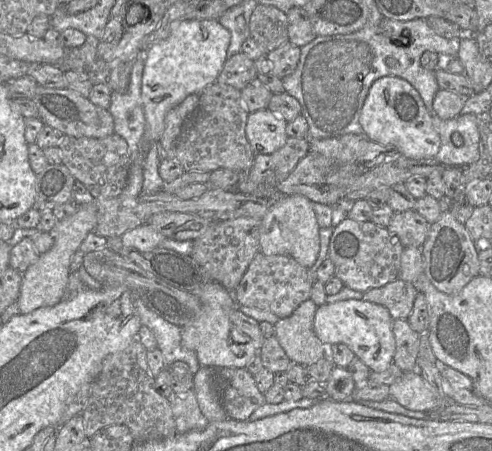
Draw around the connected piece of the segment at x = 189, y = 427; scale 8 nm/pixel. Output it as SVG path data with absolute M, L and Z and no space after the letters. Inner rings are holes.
M194 389L178 395L172 392L168 400L171 405L177 433L200 431L209 424L209 421L199 408Z

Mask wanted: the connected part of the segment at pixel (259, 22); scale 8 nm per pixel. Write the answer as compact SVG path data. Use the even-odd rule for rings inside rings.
M260 5L249 20L249 37L269 53L289 42L287 15L274 6Z

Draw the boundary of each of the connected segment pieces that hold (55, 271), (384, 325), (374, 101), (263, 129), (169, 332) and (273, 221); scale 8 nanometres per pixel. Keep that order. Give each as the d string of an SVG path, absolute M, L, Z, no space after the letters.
M84 201L71 216L58 221L54 231L54 244L50 250L40 254L24 273L18 298L20 314L28 314L41 307L50 307L60 302L65 295L70 275L70 263L86 236L97 225L97 208L94 203Z
M348 299L318 306L313 329L318 339L327 347L343 343L348 346L371 371L384 372L393 362L395 338L393 319L388 309L365 300Z
M396 76L377 79L369 89L361 109L360 125L370 141L392 145L411 159L434 158L441 141L433 127L433 120L417 90L406 80Z
M269 109L249 113L245 133L253 152L265 155L281 149L288 139L286 125Z
M137 291L131 292L141 324L154 333L157 348L162 352L166 367L176 361L183 361L189 366L191 373L195 375L201 368L201 365L196 353L182 345L181 328L152 312Z
M286 195L278 199L262 218L260 252L264 255L287 255L299 264L310 268L320 250L320 227L312 202L301 195Z

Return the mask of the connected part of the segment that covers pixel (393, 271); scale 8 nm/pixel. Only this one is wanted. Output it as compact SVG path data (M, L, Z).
M346 218L333 227L328 256L335 267L335 276L344 286L365 293L380 288L399 277L401 256L404 247L398 237L387 228L370 220L359 222Z

